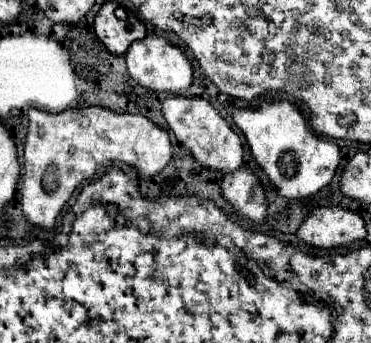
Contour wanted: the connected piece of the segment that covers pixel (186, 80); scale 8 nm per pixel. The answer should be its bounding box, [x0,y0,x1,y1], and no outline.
[126,36,192,94]

